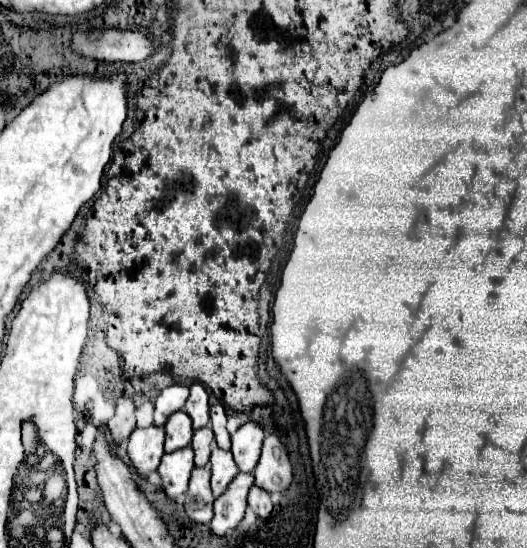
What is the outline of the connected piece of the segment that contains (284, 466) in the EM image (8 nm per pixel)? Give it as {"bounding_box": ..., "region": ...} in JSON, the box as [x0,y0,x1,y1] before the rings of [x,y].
{"bounding_box":[253,434,291,492],"region":[[[267,434],[263,440],[263,450],[259,464],[253,472],[255,486],[265,492],[283,492],[291,484],[291,462],[285,446],[279,442],[275,434]]]}

